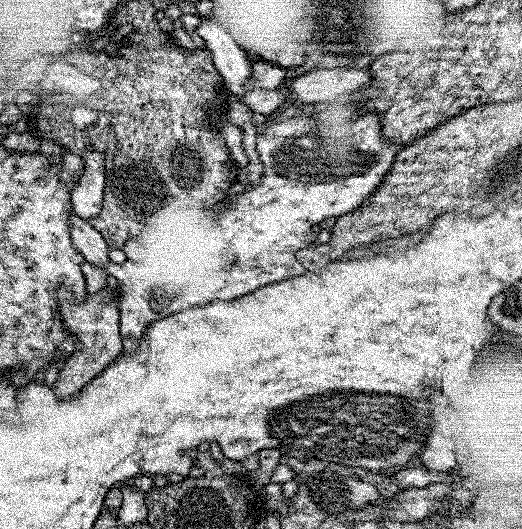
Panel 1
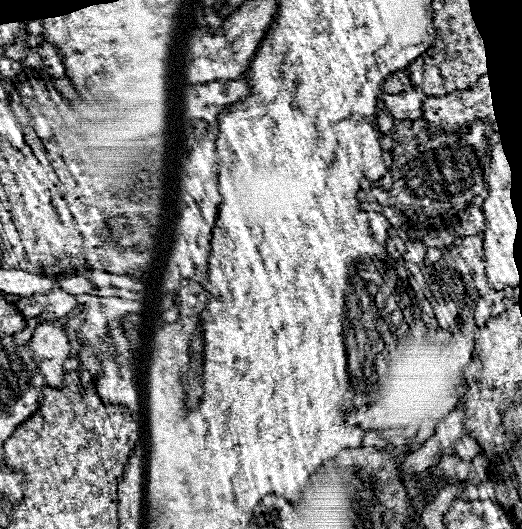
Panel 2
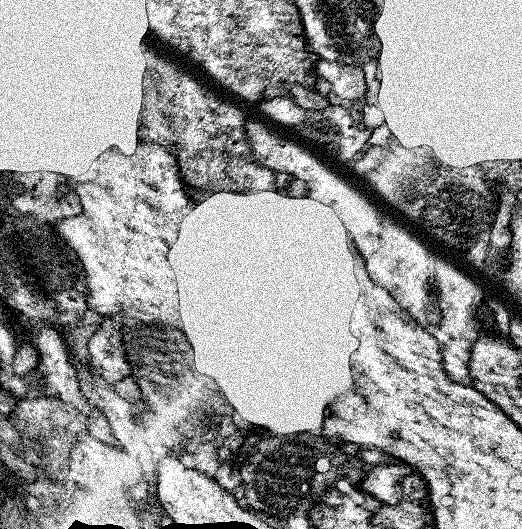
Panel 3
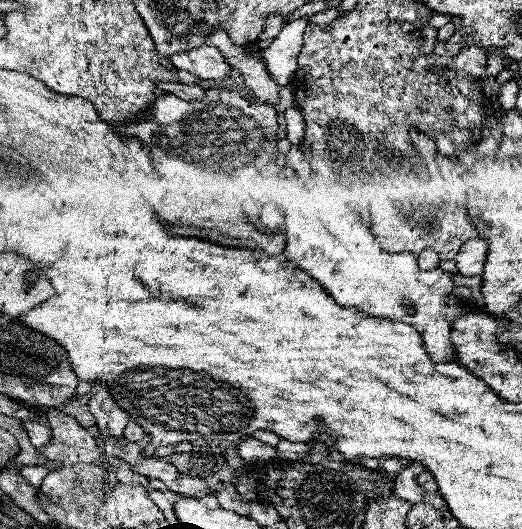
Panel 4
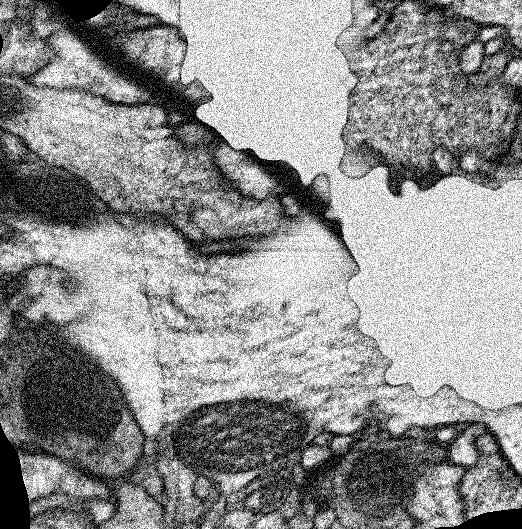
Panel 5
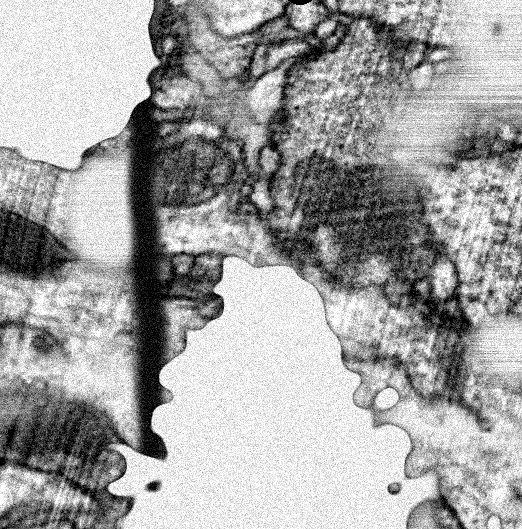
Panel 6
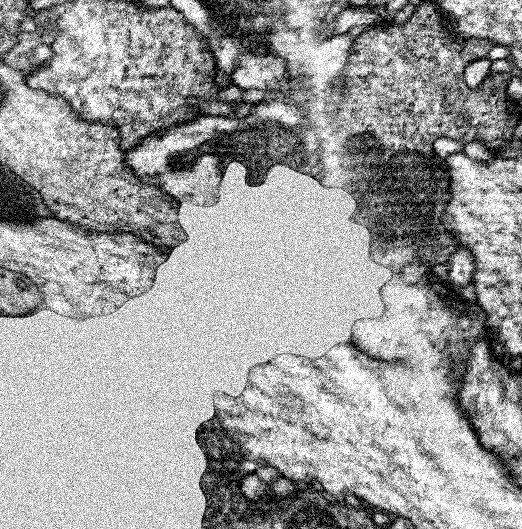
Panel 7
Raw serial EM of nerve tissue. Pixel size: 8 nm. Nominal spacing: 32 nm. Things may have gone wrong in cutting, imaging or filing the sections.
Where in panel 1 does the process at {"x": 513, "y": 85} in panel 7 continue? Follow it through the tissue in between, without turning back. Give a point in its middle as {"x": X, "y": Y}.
{"x": 60, "y": 76}

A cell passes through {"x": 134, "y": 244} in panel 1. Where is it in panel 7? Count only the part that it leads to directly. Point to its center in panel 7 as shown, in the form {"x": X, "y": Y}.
{"x": 414, "y": 274}

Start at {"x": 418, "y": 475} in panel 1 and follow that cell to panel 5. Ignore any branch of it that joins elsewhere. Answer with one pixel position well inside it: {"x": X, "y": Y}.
{"x": 204, "y": 487}

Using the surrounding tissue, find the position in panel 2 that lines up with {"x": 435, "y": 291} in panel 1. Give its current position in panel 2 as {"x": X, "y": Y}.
{"x": 246, "y": 444}

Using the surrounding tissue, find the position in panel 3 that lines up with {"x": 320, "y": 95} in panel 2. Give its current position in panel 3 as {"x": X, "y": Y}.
{"x": 430, "y": 421}

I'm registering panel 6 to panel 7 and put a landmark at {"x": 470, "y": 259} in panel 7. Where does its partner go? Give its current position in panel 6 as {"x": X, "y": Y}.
{"x": 450, "y": 272}

